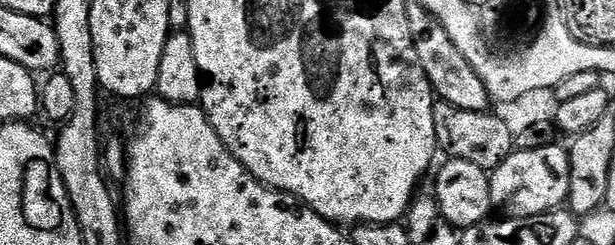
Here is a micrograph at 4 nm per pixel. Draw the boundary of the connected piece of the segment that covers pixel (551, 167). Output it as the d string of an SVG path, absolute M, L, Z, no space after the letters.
M554 144L534 150L514 149L489 175L491 200L494 207L510 218L530 218L564 207L569 200L571 164L569 151L563 145Z

